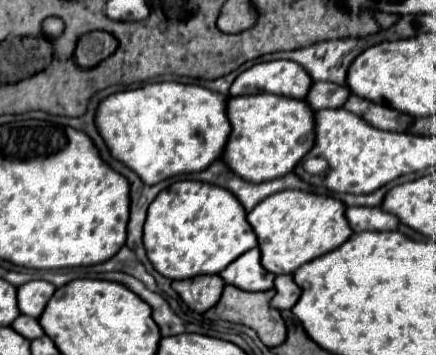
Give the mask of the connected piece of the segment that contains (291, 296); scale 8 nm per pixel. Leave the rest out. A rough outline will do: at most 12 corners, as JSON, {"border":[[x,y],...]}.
{"border":[[292,275],[274,281],[272,307],[292,309],[300,299],[300,287]]}

